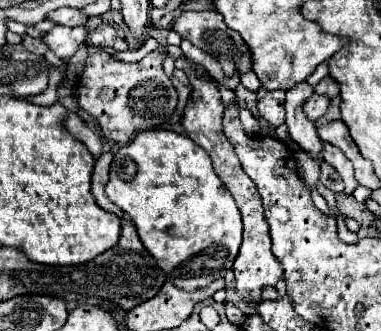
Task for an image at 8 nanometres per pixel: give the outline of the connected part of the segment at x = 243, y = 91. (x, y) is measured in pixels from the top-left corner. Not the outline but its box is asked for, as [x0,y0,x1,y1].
[235,84,259,118]

